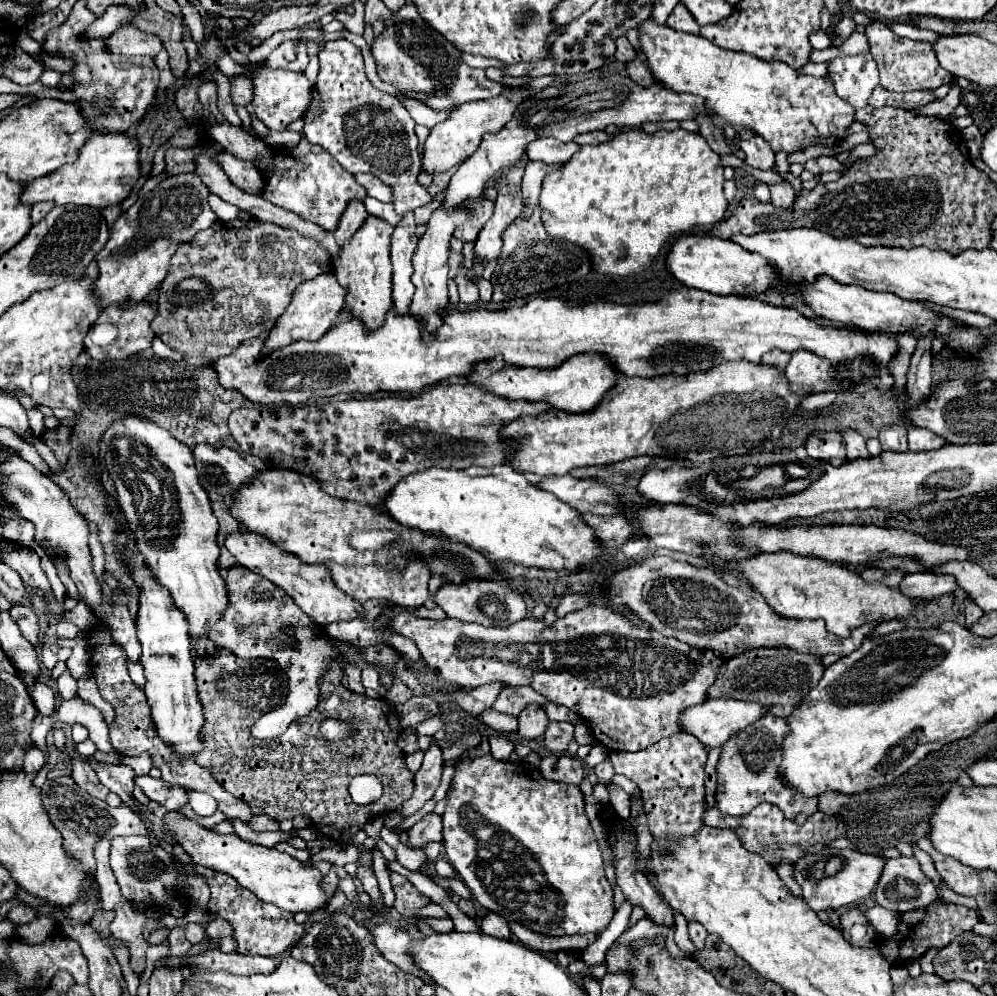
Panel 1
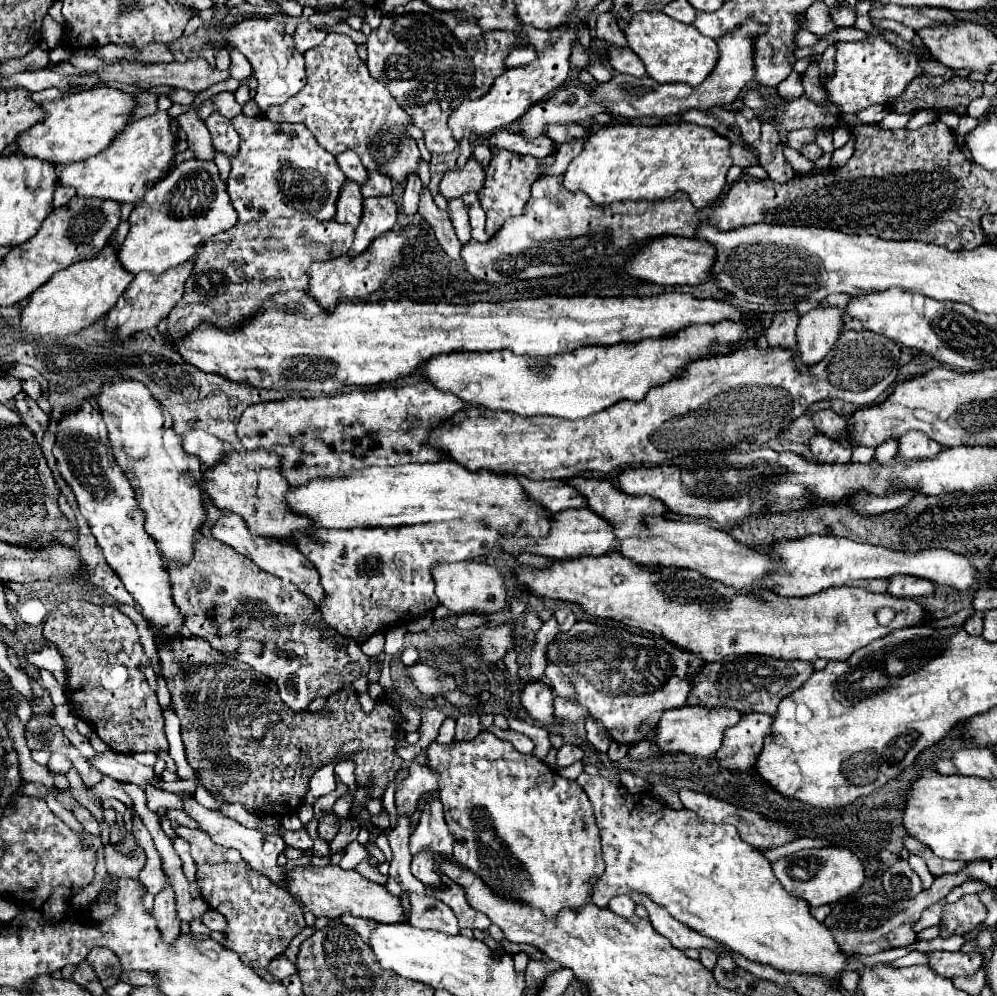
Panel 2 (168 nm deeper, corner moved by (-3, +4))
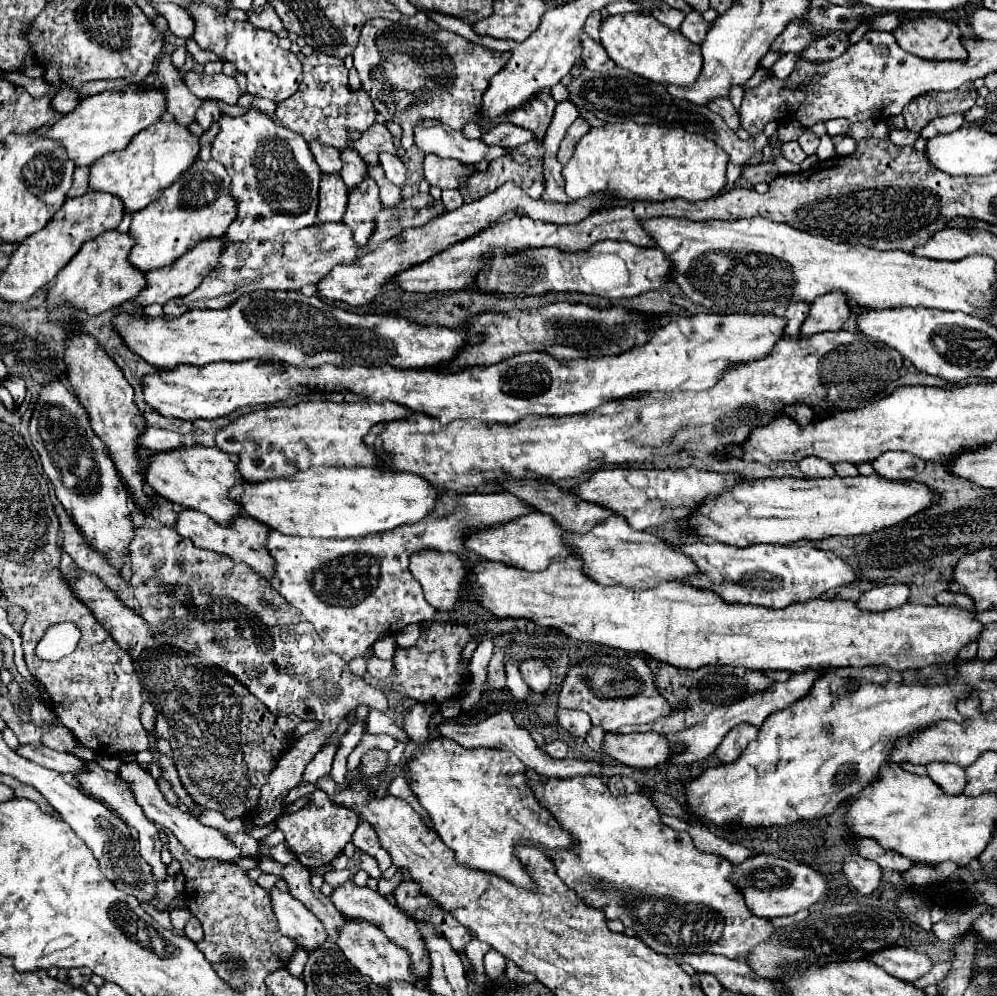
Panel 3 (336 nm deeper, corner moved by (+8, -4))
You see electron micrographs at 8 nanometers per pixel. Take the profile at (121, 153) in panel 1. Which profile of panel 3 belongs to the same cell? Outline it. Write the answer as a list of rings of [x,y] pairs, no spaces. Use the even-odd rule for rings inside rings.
[[[156,122],[134,136],[128,148],[106,154],[92,164],[90,190],[110,192],[124,202],[128,212],[138,212],[158,200],[158,196],[196,162],[198,152],[200,142],[194,134],[190,134],[188,126],[178,122]]]

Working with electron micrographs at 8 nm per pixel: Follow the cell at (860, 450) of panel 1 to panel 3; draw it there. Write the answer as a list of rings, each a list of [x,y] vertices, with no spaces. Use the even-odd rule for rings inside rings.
[[[788,404],[788,408],[784,412],[788,416],[792,416],[794,420],[798,420],[800,426],[808,426],[814,420],[814,410],[806,404]]]

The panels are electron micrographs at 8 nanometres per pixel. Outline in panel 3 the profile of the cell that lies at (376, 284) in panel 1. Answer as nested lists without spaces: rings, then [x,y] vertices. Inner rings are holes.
[[[370,176],[358,188],[354,188],[354,192],[348,194],[346,216],[342,220],[352,228],[354,242],[358,246],[364,246],[374,232],[374,216],[380,208],[382,202],[378,198],[378,186]]]

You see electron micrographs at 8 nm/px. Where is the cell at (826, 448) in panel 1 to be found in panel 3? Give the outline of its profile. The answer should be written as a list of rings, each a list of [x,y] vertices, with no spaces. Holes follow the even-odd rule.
[[[808,456],[808,458],[800,460],[800,470],[802,470],[802,474],[808,476],[808,478],[834,476],[832,464],[828,464],[826,460],[818,460],[818,458],[814,458],[814,456]]]

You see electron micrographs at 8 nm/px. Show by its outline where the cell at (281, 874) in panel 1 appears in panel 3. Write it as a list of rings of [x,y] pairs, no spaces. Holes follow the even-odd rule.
[[[346,882],[342,886],[338,886],[332,892],[332,904],[340,910],[340,914],[344,918],[350,920],[366,920],[372,922],[374,926],[378,926],[394,944],[398,944],[400,948],[406,948],[406,952],[410,952],[410,960],[414,964],[414,976],[426,976],[426,972],[430,972],[430,954],[426,952],[426,944],[422,940],[422,934],[416,928],[416,922],[410,920],[404,912],[400,912],[398,908],[394,908],[394,904],[390,904],[384,896],[380,896],[376,890],[370,888],[360,888],[352,882]]]

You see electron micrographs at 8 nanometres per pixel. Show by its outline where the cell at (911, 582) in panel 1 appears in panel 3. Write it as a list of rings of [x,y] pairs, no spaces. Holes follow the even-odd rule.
[[[874,584],[856,602],[862,610],[890,610],[908,602],[910,588],[906,584]]]

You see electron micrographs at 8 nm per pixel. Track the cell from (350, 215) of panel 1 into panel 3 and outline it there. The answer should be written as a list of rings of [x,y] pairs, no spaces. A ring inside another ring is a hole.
[[[322,174],[320,180],[320,194],[318,194],[318,218],[320,222],[338,222],[346,212],[348,188],[342,184],[340,176],[326,176]]]

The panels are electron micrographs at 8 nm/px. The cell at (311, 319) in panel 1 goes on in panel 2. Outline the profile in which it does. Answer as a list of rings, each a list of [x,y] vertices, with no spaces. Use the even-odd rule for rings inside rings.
[[[411,222],[409,226],[401,230],[391,230],[383,236],[379,236],[363,254],[349,258],[349,256],[339,256],[327,262],[317,262],[313,264],[309,272],[309,294],[321,304],[321,308],[329,314],[333,312],[335,304],[341,300],[363,300],[371,292],[375,292],[385,278],[391,274],[391,270],[399,264],[399,254],[405,246],[411,246],[417,236],[421,234],[421,228],[417,222]]]

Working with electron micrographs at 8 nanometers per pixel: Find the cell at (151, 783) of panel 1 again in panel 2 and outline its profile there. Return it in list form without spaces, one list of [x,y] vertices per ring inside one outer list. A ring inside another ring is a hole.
[[[107,750],[103,754],[97,754],[91,764],[105,776],[111,776],[119,782],[131,782],[139,788],[147,786],[161,786],[161,778],[155,774],[151,766],[139,764],[133,760],[131,754],[121,754],[115,750]]]

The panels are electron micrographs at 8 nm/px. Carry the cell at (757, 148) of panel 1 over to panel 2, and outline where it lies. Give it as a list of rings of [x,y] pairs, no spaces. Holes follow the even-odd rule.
[[[739,114],[739,116],[737,116],[737,124],[739,124],[739,128],[741,128],[741,138],[743,138],[743,140],[747,140],[747,142],[757,142],[757,140],[761,138],[761,134],[759,134],[761,122],[759,122],[757,118],[745,120],[745,118],[741,118],[741,114]]]

